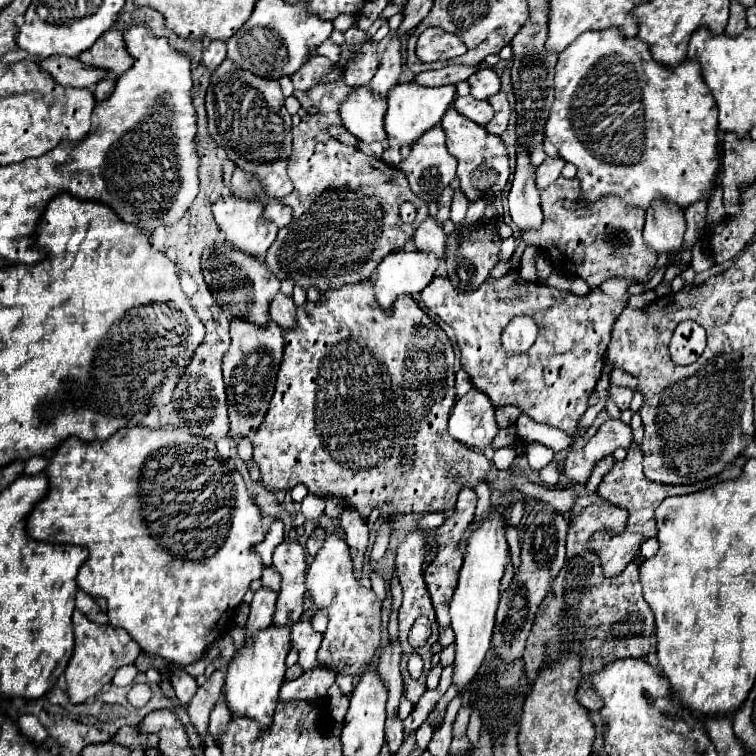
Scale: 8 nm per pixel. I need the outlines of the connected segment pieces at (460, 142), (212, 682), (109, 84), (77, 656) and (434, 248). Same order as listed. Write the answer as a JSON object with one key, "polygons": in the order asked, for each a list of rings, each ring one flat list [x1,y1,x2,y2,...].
{"polygons":[[[451,106,441,120,441,126,447,136,447,150,459,162,457,180,459,180,459,186,465,192,465,196,469,200,477,200,479,196,489,198,489,196,495,196,497,192,501,192,507,184,507,178,509,178,509,158,507,158,507,150,505,150,501,138,487,134,483,126,461,116]],[[215,670,197,690,197,694,193,696,193,700,189,702,189,716,193,720,193,726,197,728,197,732,201,736,205,736,207,732,207,724,209,724,209,712,213,710,221,688,225,684,225,672,223,670]],[[109,76,109,78,103,78,101,82,97,82,95,88,93,88,95,100,97,100,97,102,103,102,105,98,109,98,111,92,113,92,113,88,115,88,115,82,117,82,115,76]],[[79,610,73,612,73,626,75,626,75,652,65,670,67,694,73,704,83,704,87,698,95,696,105,684,113,680,113,674,119,664,123,662,133,664,141,650,139,644,125,630,113,626,99,626]],[[427,218,419,224,413,234,413,244,417,250,433,252,439,258,445,258,445,232,433,218]]]}

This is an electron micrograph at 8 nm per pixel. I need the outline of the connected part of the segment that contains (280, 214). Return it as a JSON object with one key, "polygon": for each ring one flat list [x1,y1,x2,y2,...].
{"polygon":[[273,202,265,206,265,214,267,218,271,218,271,222,275,222,279,228,287,226,291,222,291,208,283,202]]}

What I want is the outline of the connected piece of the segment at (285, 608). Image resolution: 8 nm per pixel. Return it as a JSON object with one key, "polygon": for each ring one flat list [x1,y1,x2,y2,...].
{"polygon":[[281,542,273,554,273,568,283,576,281,592,277,598,277,608,273,616,273,624,277,626,291,626,303,614,303,600,305,600,305,576,307,576,307,562,305,562,305,548,299,542]]}

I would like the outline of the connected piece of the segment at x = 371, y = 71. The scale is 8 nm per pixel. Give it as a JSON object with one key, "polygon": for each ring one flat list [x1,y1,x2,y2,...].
{"polygon":[[367,40,359,52,353,54,353,58,347,62,345,68,345,84,347,86,363,86,369,84,371,78,375,76,379,66,379,56,377,56,377,42]]}

